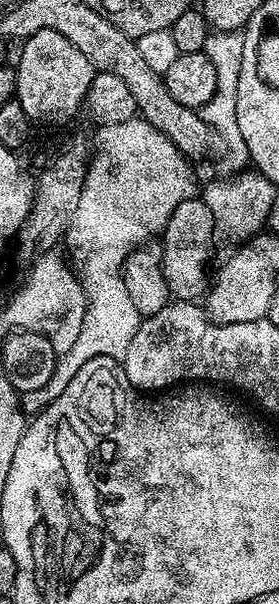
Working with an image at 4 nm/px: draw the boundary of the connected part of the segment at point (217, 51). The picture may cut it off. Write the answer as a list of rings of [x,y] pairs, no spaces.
[[[212,31],[206,37],[204,54],[210,57],[210,65],[214,65],[218,85],[214,89],[214,97],[205,103],[202,116],[205,123],[214,132],[215,138],[224,142],[224,163],[232,173],[239,173],[249,166],[248,148],[242,141],[242,133],[238,129],[238,73],[242,73],[242,49],[244,36],[240,31]]]

